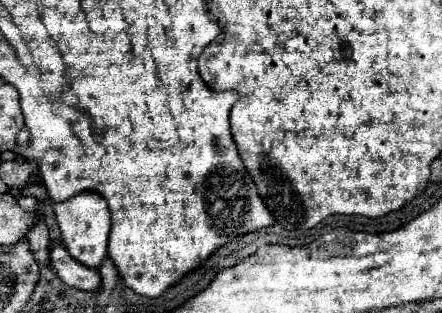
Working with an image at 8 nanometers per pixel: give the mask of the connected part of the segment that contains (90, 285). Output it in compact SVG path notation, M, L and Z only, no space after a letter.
M53 244L51 248L51 266L57 276L71 288L87 292L95 292L101 288L99 272L79 264L77 260L71 260L71 256L67 256L67 250L61 244Z

